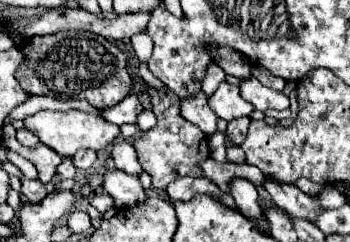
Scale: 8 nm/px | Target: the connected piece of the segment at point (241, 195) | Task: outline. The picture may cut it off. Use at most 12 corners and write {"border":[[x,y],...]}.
{"border":[[233,179],[231,197],[253,223],[263,215],[257,189],[247,179]]}

